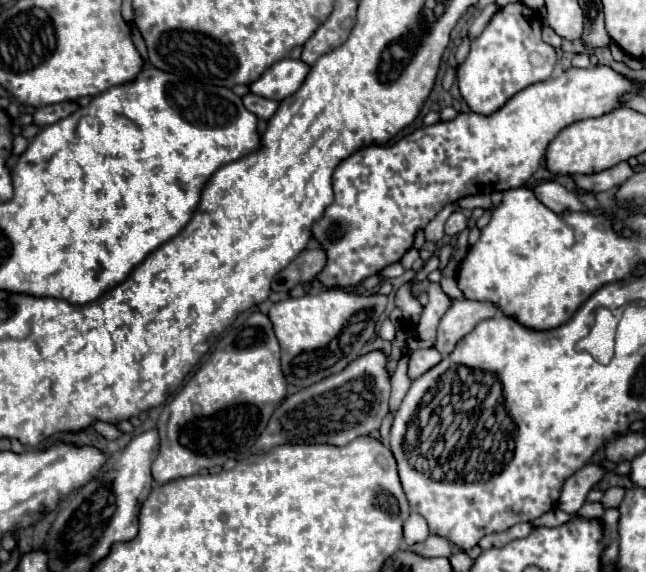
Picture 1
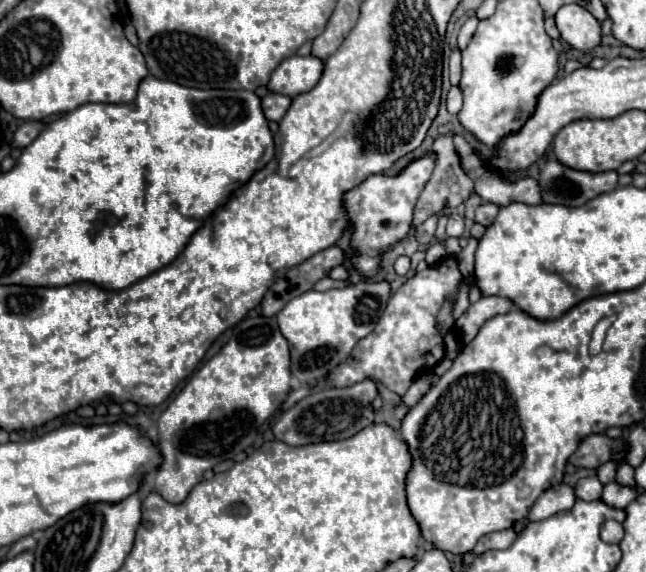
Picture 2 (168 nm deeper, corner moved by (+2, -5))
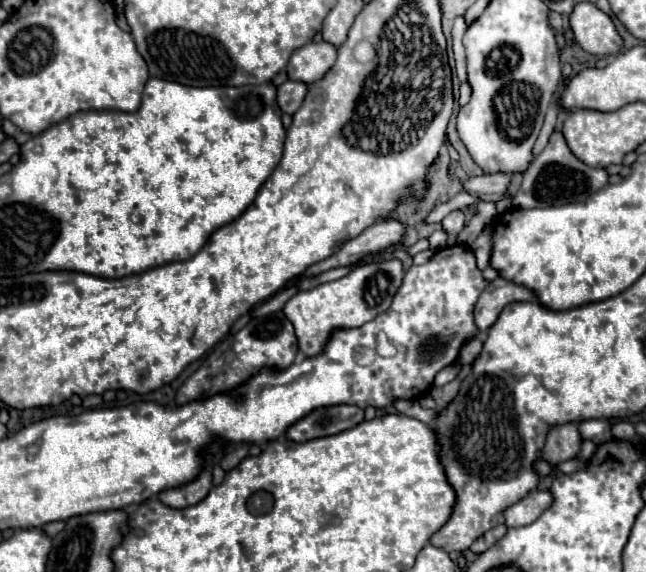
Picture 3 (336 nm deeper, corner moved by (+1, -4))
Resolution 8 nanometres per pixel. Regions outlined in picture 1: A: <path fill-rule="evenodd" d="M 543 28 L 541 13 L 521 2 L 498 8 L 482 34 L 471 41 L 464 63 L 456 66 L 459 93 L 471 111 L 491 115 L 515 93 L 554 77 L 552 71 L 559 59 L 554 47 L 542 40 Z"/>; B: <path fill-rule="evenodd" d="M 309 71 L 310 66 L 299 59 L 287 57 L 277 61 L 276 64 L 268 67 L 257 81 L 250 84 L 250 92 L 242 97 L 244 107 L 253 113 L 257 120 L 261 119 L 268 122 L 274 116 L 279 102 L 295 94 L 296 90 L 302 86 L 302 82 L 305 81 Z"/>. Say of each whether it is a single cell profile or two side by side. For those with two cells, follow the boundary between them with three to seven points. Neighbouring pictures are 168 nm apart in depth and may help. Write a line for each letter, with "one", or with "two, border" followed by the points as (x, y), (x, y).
A: one
B: two, border (250, 92), (264, 97), (278, 102)

